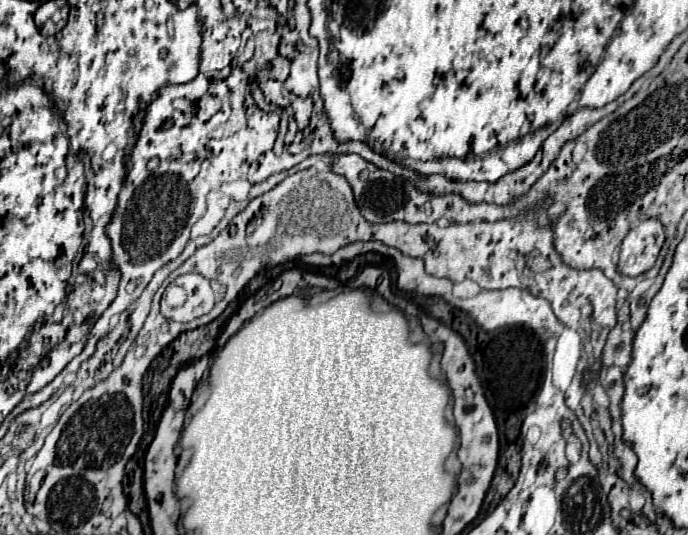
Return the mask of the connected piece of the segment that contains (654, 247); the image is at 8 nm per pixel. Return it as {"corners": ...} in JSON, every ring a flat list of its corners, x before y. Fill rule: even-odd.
{"corners":[[659,219,641,221,637,227,629,229,621,249,617,271,627,277,637,277,653,267,665,241,665,231]]}

